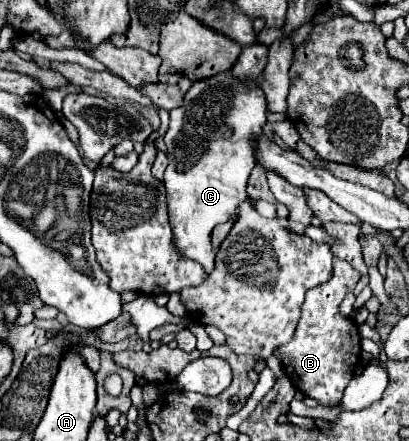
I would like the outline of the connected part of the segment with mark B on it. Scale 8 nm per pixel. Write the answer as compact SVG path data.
M335 258L333 264L333 278L307 292L307 298L301 306L301 320L291 342L275 350L295 388L323 406L333 406L343 398L343 390L353 378L361 354L361 336L357 324L353 318L339 314L341 300L355 288L361 276L343 260Z

